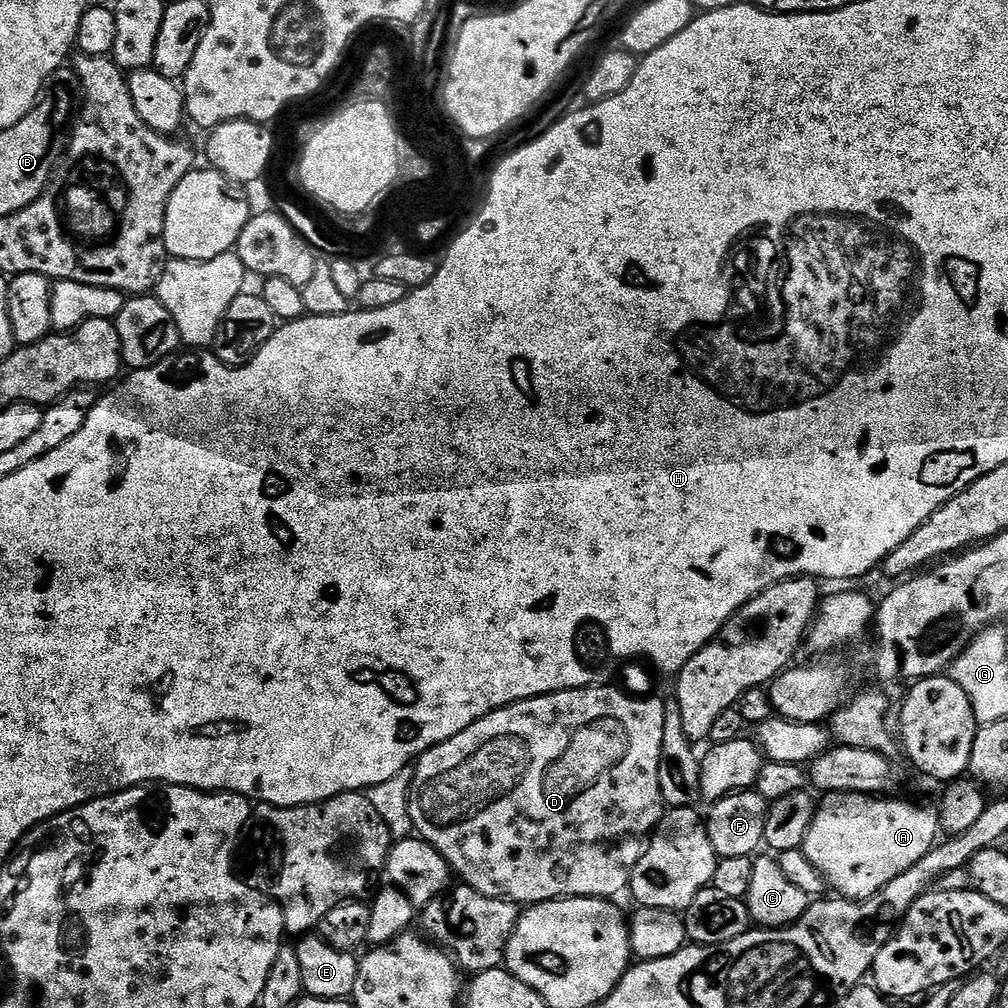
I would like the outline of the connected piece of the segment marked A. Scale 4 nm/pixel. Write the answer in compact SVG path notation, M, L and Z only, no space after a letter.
M837 792L835 794L828 794L823 797L817 803L816 806L816 813L814 814L814 822L810 822L810 830L806 834L806 838L804 839L804 846L803 846L803 852L806 854L806 858L809 860L810 863L816 867L816 871L820 873L821 876L824 877L824 883L827 885L829 889L832 888L834 891L833 893L839 894L843 899L845 900L865 900L866 898L870 898L874 894L878 894L878 890L882 890L882 886L886 886L890 882L894 882L894 878L898 878L898 874L902 874L906 870L910 870L910 866L914 866L914 862L918 862L928 851L931 850L931 848L936 847L938 843L938 837L941 835L941 830L940 830L940 817L938 815L937 809L935 807L932 808L923 808L922 805L920 804L911 804L910 801L908 800L888 800L892 798L885 798L883 795L879 796L863 796L862 794L858 794L857 792Z

